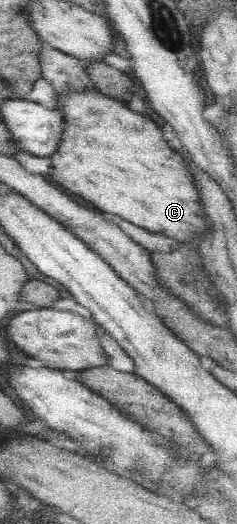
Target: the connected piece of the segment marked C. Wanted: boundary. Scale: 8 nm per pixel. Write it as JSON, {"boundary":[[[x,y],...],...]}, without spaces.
{"boundary":[[[102,61],[84,63],[86,75],[93,83],[91,91],[66,91],[57,94],[56,109],[62,115],[62,132],[57,151],[48,155],[51,164],[50,176],[59,187],[79,195],[101,213],[116,215],[137,227],[151,233],[177,239],[179,243],[195,239],[205,231],[201,209],[197,203],[197,191],[187,170],[186,159],[179,151],[169,148],[161,138],[160,127],[151,116],[131,111],[124,103],[124,97],[134,85],[127,73],[105,65]]]}

